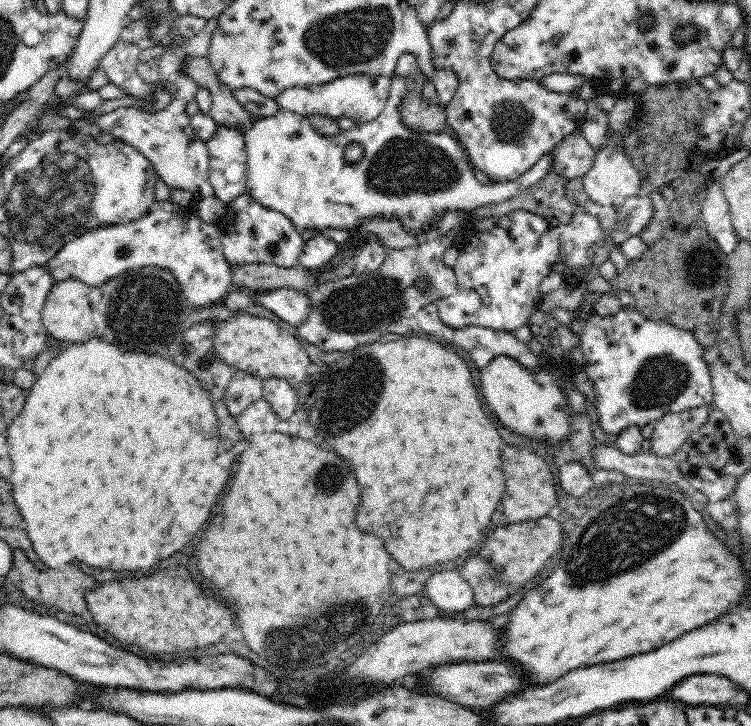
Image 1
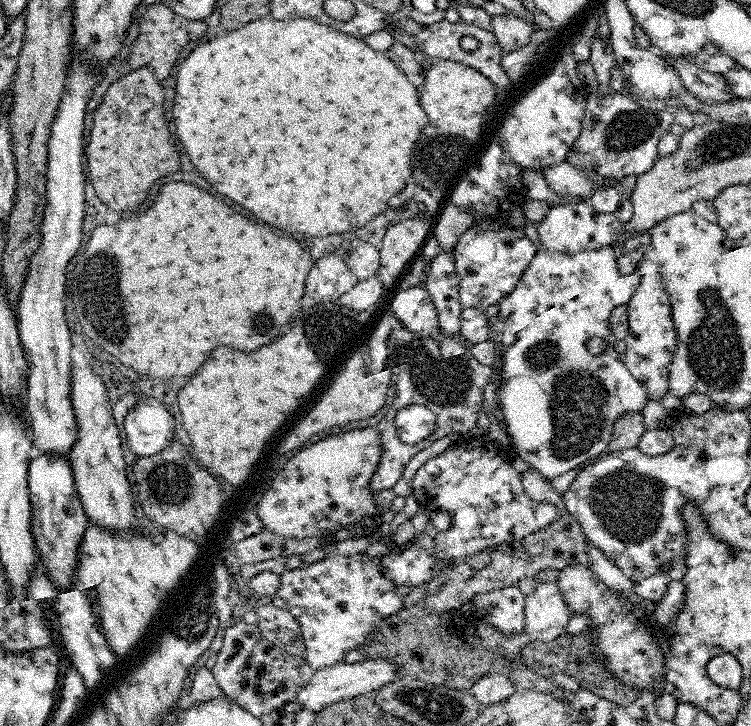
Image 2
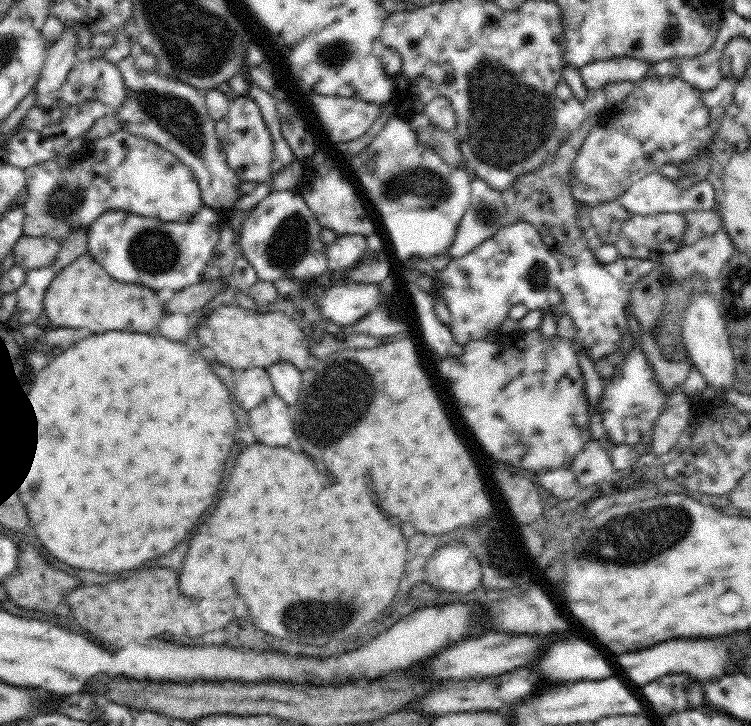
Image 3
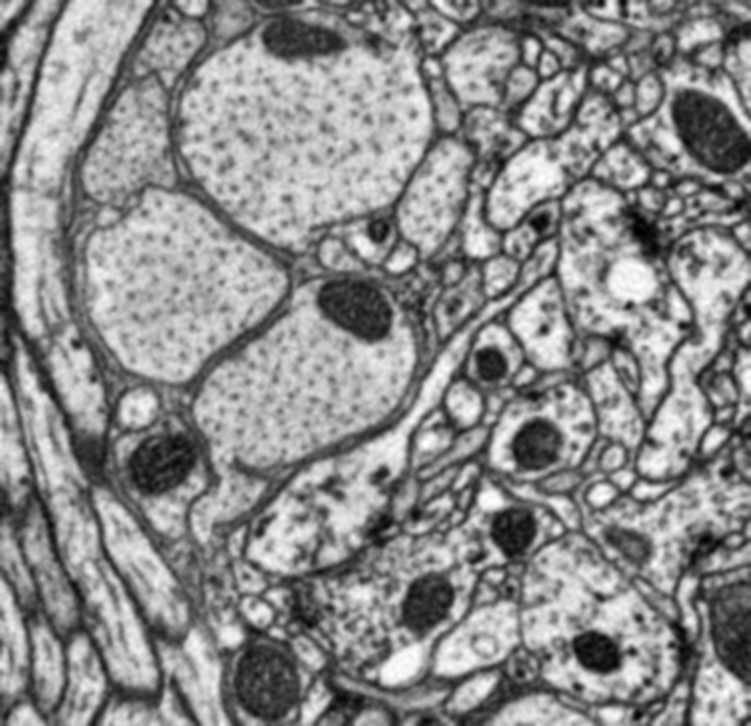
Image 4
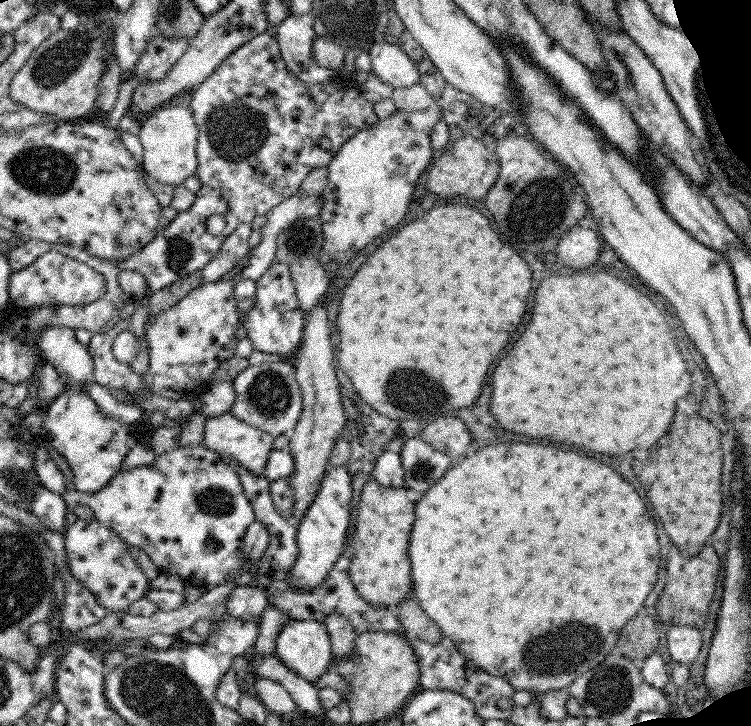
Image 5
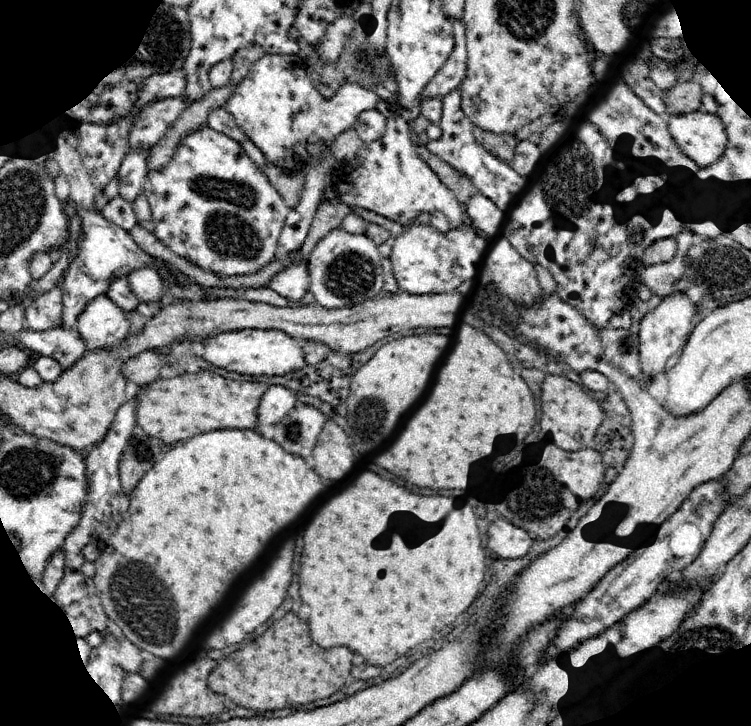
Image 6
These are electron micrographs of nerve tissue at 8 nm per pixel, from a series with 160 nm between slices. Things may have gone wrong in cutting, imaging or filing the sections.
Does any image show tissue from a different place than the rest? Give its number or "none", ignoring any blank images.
none

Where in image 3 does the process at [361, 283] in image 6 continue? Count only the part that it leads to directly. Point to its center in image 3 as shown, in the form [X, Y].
[344, 251]

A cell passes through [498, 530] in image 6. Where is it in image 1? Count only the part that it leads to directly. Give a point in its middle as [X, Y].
[448, 590]

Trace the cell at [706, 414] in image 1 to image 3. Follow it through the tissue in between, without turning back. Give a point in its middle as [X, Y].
[676, 411]

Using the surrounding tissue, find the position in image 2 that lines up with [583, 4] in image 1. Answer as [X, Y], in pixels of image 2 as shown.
[742, 581]

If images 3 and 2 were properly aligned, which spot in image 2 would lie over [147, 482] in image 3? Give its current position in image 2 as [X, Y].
[269, 152]

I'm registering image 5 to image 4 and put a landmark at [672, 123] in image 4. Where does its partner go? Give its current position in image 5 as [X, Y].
[196, 686]

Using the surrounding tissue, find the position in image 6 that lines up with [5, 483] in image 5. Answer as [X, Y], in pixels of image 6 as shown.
[210, 21]

